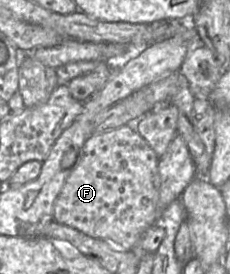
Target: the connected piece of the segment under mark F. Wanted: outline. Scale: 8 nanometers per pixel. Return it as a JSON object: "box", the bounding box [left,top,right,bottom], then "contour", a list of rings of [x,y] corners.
{"box":[54,125,159,251],"contour":[[[133,125],[94,133],[54,202],[54,221],[105,240],[121,251],[132,249],[145,231],[159,222],[158,163],[159,157]]]}

